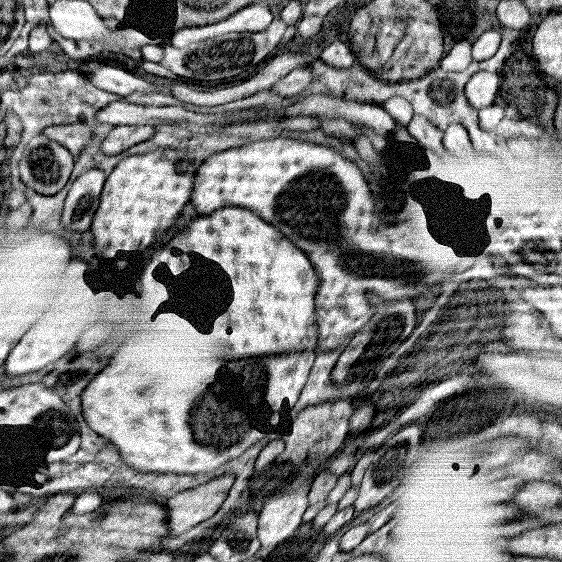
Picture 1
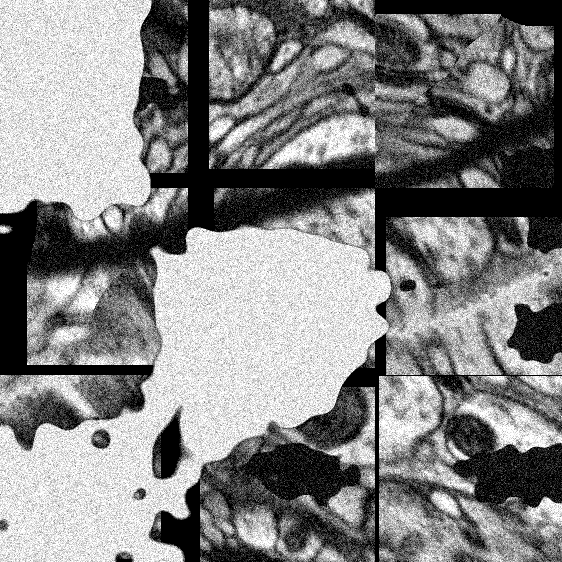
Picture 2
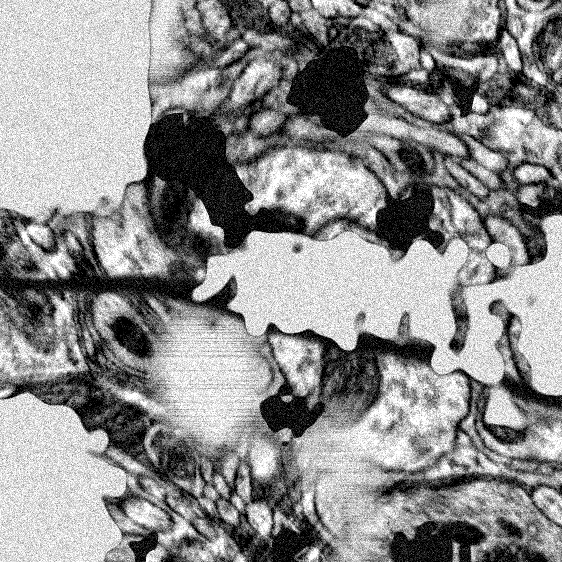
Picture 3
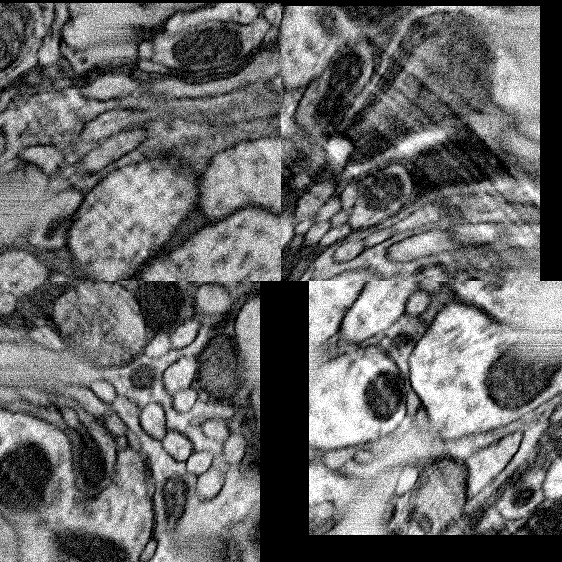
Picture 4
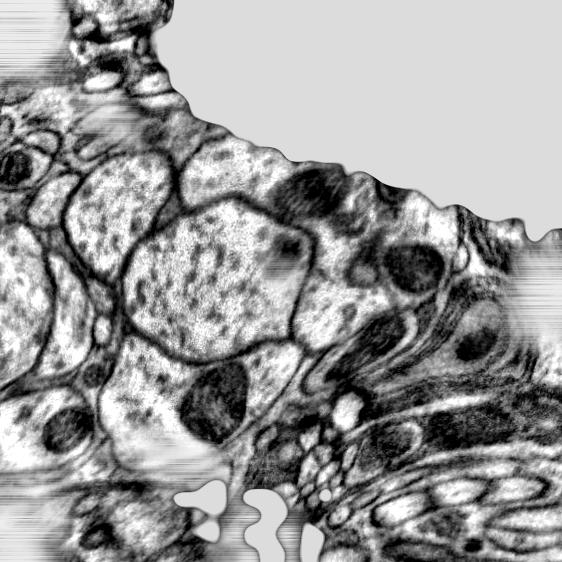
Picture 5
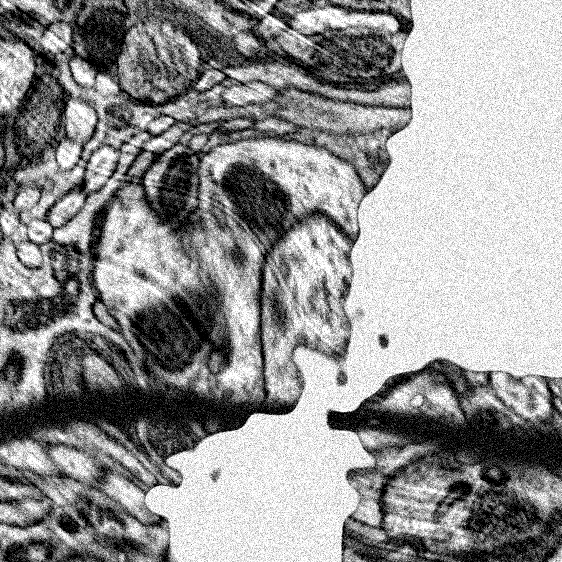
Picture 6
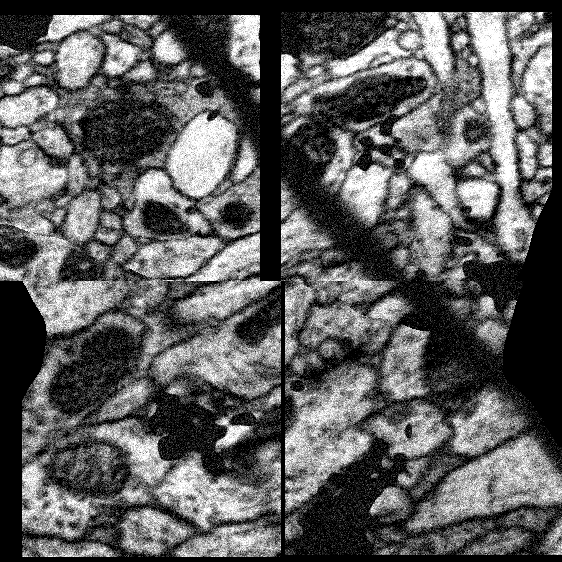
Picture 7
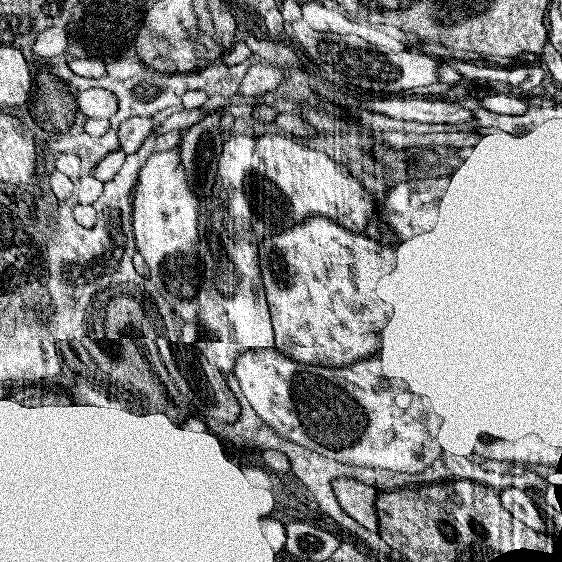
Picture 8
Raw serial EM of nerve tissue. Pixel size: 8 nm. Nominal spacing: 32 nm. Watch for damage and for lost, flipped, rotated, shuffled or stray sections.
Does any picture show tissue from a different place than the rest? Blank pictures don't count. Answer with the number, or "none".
7

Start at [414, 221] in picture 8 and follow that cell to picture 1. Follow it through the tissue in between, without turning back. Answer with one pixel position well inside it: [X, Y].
[145, 196]

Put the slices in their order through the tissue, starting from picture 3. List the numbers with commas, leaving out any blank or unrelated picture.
3, 8, 5, 6, 4, 2, 1

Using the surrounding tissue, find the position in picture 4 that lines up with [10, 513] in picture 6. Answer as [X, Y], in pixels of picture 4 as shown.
[529, 280]

